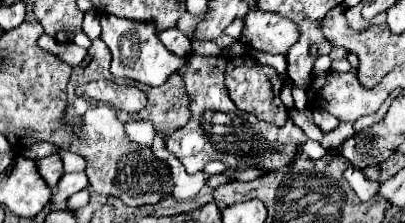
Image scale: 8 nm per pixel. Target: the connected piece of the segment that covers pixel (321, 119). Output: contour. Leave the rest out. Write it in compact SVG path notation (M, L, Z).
M315 108L315 110L311 110L311 114L313 114L313 120L315 120L315 124L323 130L323 132L331 132L337 124L339 124L339 120L335 118L335 116L331 116L331 114L327 114L325 110L319 110L319 108Z

